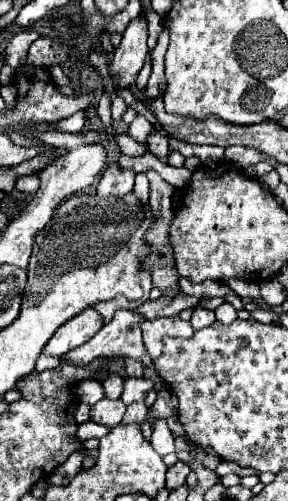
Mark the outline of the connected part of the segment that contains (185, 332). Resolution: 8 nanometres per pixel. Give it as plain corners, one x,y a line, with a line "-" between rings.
178,316
172,318
154,318
154,320
144,320
140,324
142,328
142,338
144,346
148,348
152,358
158,358
162,352
162,338
164,336
178,336
178,338
192,338
194,330
190,322
180,320

